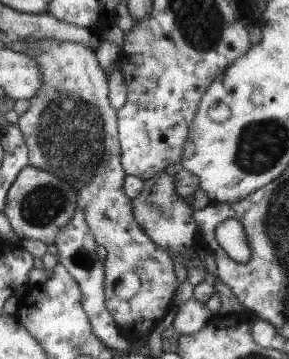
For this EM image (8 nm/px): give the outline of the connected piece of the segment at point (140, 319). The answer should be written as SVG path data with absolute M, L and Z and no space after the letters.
M26 38L28 45L38 42L38 47L23 54L31 58L41 74L40 86L27 100L28 108L17 118L28 149L28 165L48 172L64 182L72 183L77 190L77 203L84 208L84 218L93 241L106 250L103 260L103 293L105 309L115 320L117 329L130 342L149 334L169 311L172 296L179 284L172 270L169 254L148 238L143 228L133 219L131 199L123 193L124 172L120 164L120 149L117 135L116 111L109 105L108 83L105 71L97 63L95 53L80 43L48 40L48 38Z

